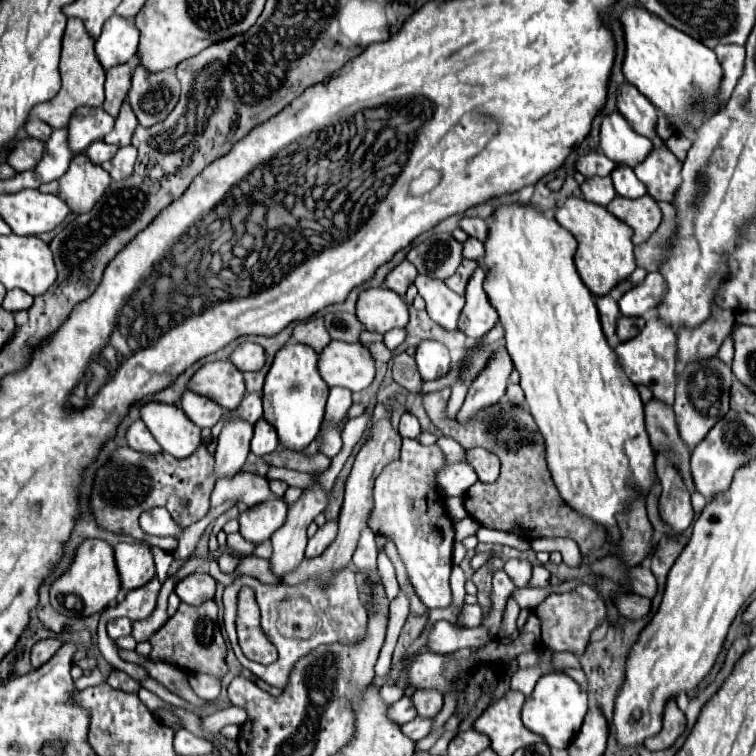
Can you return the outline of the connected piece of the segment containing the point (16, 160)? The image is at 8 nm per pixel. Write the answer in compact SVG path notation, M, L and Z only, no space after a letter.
M22 139L18 141L10 153L8 153L8 165L14 171L24 171L24 169L32 169L36 167L36 163L40 161L44 151L44 143L38 139Z

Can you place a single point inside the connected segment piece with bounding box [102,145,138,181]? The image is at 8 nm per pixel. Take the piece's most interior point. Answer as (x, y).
(122, 165)

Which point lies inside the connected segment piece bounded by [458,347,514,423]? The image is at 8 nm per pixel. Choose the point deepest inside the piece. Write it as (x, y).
(490, 384)

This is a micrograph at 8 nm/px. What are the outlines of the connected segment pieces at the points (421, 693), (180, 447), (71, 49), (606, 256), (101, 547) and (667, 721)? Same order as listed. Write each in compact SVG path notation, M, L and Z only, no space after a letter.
M418 689L412 699L420 717L434 717L442 709L442 693L438 689Z
M148 401L140 407L140 419L160 443L162 451L174 457L188 457L202 443L200 427L196 427L178 405Z
M68 19L66 31L64 31L64 41L62 41L62 57L60 57L62 87L54 99L38 103L36 107L32 107L32 113L40 121L48 123L52 129L62 129L68 125L68 119L70 119L72 111L76 111L76 107L104 103L104 69L94 55L96 55L94 41L84 31L84 25L78 19Z
M568 197L566 203L556 211L556 221L568 229L578 241L578 251L574 255L574 265L578 269L580 279L592 291L592 295L608 295L620 281L626 281L634 269L634 245L632 245L632 229L624 225L620 219L612 217L604 207L594 205L584 199Z
M84 539L76 551L70 567L52 581L50 603L66 617L88 617L100 613L116 601L120 591L120 577L116 575L116 563L112 559L112 547L100 539Z
M668 699L666 707L664 707L664 715L662 715L662 729L660 729L660 733L654 735L654 737L648 737L644 741L644 745L650 751L668 749L678 739L678 735L684 729L686 729L686 717L684 717L684 713L678 709L678 705L676 705L674 699Z

